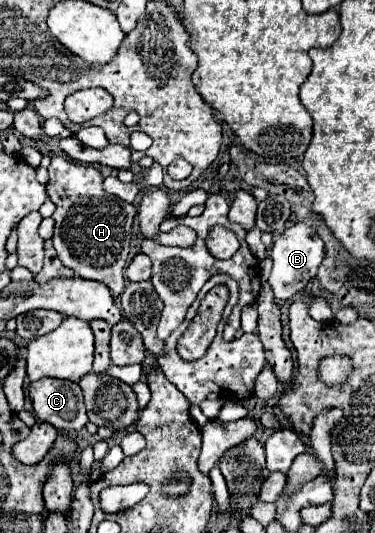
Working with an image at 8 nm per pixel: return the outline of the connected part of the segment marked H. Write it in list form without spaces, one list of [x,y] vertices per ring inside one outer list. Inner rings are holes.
[[[50,149],[44,155],[50,155],[52,159],[48,167],[50,181],[46,185],[46,191],[48,197],[56,203],[56,211],[52,215],[52,219],[56,221],[52,241],[58,259],[64,263],[64,267],[72,269],[76,277],[104,283],[116,299],[126,287],[124,267],[130,253],[136,207],[106,193],[102,187],[102,173],[96,167],[74,163],[72,159],[56,155]]]

